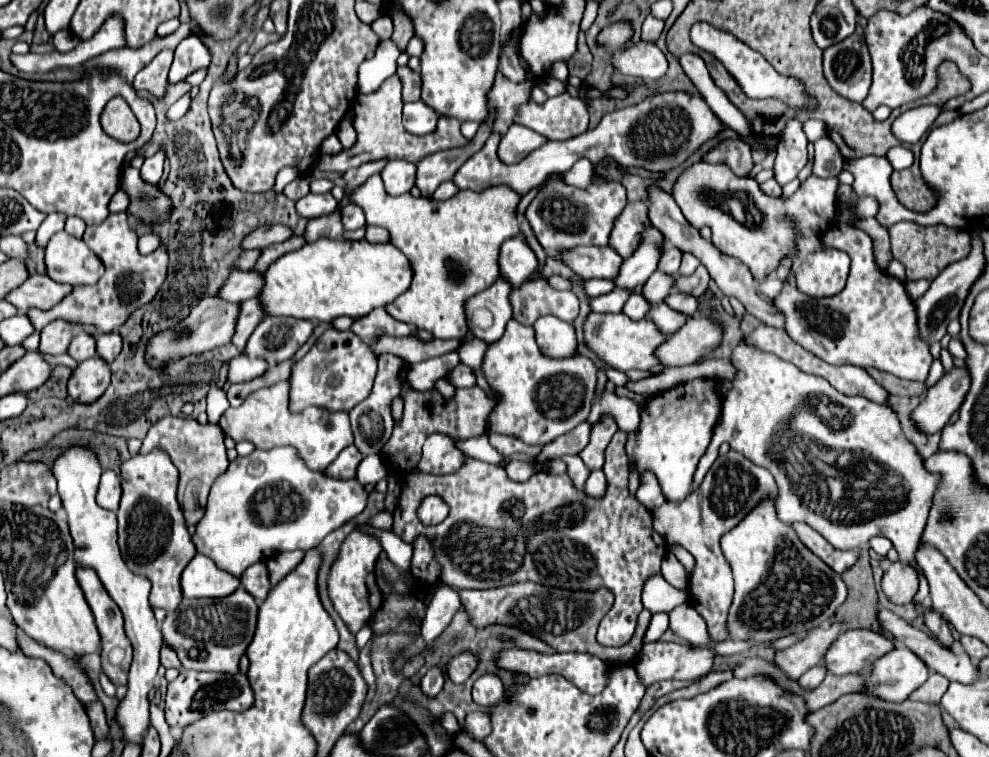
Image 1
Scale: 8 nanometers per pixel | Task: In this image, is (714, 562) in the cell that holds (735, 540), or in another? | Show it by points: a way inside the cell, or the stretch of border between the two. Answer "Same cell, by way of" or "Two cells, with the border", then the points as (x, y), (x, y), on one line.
Two cells, with the border (728, 639), (726, 621), (734, 594), (734, 580), (731, 567), (723, 556), (720, 539), (750, 515), (761, 502), (768, 499), (774, 500)

